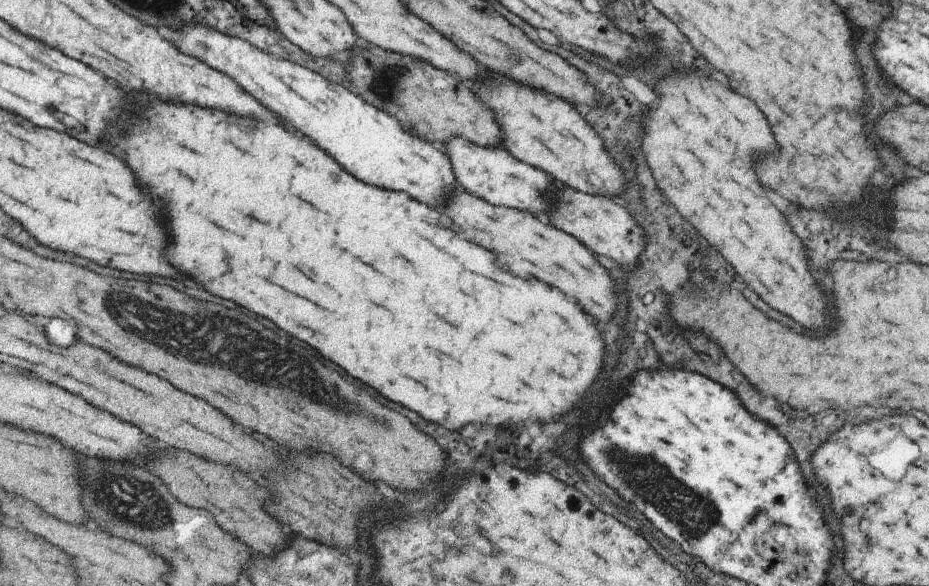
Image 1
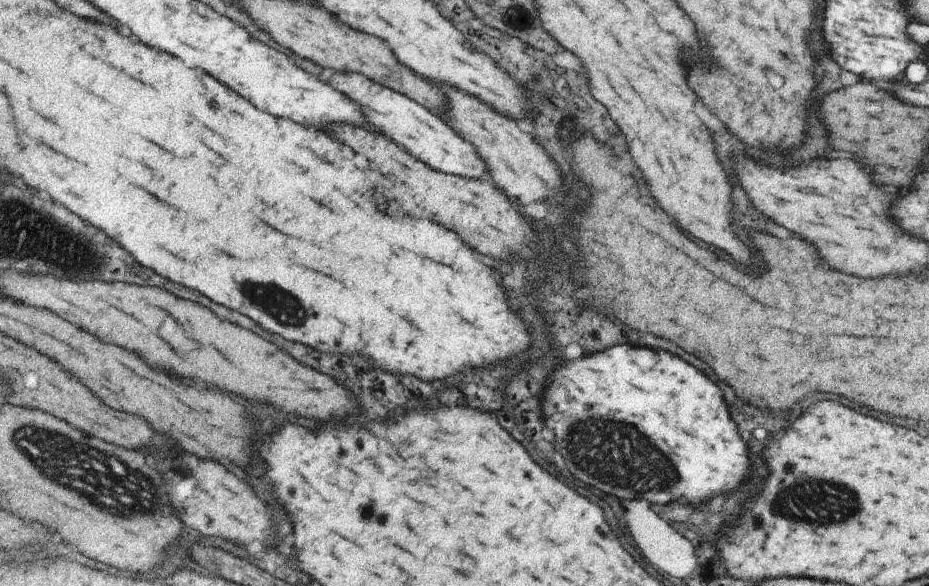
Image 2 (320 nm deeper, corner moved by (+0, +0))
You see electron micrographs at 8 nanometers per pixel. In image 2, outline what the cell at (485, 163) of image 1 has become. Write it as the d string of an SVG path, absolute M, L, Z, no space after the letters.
M337 72L329 84L335 84L339 92L347 92L351 100L359 100L359 104L363 104L363 112L367 112L367 122L371 126L375 122L379 132L395 140L399 146L407 148L407 152L411 152L413 156L419 156L419 160L423 160L425 164L431 164L431 168L465 178L479 178L487 170L473 143L463 140L463 136L439 114L415 102L411 97L376 83L359 72L355 74Z

